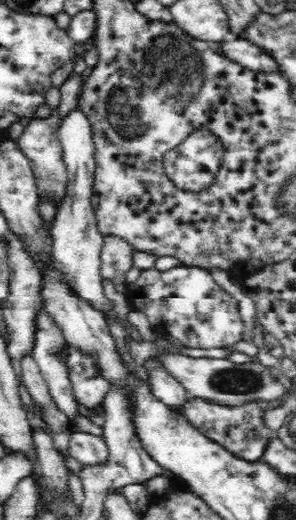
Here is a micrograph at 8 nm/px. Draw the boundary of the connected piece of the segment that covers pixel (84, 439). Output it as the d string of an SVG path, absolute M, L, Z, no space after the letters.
M76 429L70 438L69 453L83 465L99 465L107 459L107 445L102 437Z

